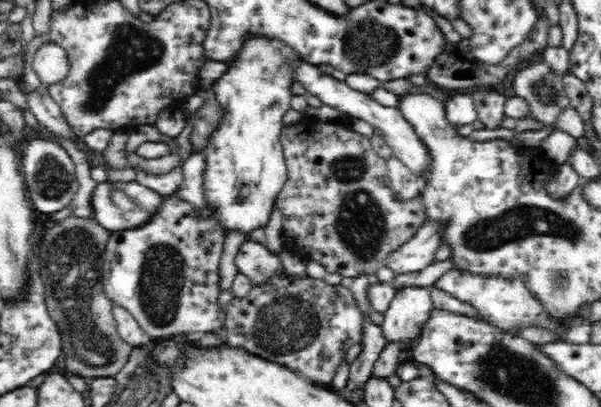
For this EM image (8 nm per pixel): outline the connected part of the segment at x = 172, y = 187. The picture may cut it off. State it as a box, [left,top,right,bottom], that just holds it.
[125,153,185,194]

